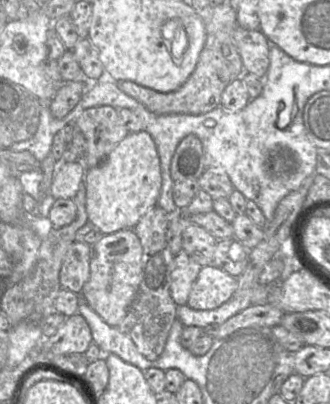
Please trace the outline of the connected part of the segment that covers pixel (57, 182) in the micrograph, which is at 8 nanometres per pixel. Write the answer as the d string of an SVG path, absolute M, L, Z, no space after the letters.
M81 162L56 164L49 195L54 199L73 199L82 184L87 170Z

